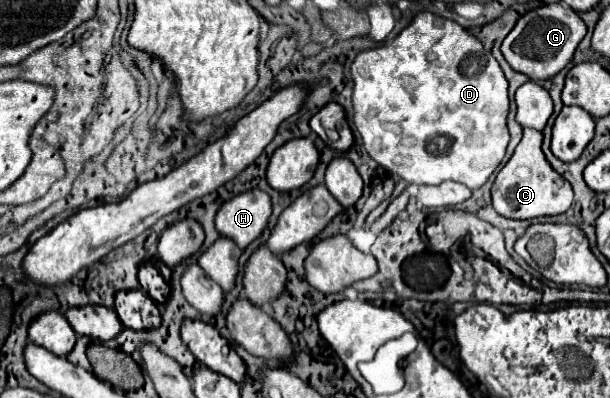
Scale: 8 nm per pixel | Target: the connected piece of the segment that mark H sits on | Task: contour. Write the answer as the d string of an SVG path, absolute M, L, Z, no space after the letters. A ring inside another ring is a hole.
M250 190L222 204L216 214L216 230L220 236L234 240L238 248L244 250L262 234L270 214L270 196L262 190Z

